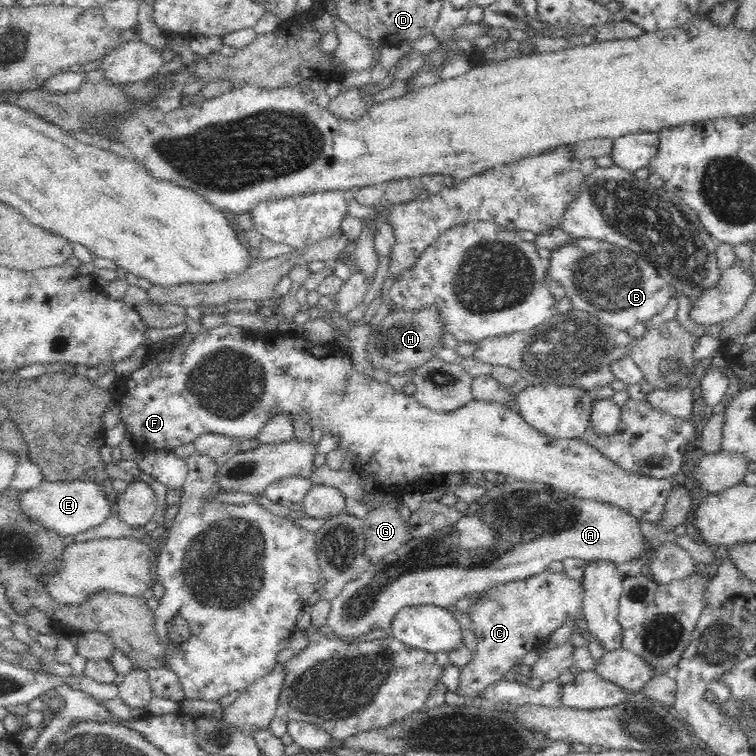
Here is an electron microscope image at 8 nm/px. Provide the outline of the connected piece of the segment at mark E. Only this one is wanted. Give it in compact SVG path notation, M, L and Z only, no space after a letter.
M85 480L45 481L42 486L30 491L22 491L23 510L39 524L56 530L61 536L82 534L100 524L104 524L112 515L115 497L108 498L102 483Z

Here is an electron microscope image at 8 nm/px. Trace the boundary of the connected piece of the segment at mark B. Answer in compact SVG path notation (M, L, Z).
M575 238L574 244L550 251L547 274L562 284L566 290L566 296L572 303L572 309L589 312L602 322L619 329L632 328L638 322L645 324L655 322L657 316L660 312L664 312L666 305L672 298L669 284L658 274L653 264L650 264L636 252L620 248L606 241Z

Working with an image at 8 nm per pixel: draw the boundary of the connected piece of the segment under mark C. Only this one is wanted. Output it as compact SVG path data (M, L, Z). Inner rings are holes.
M551 570L518 583L506 584L485 591L488 598L473 605L469 618L475 628L477 652L472 660L461 668L460 696L469 700L482 697L490 684L509 676L518 660L530 654L537 646L545 645L554 631L568 620L582 618L584 590L578 581L572 581L564 573Z

